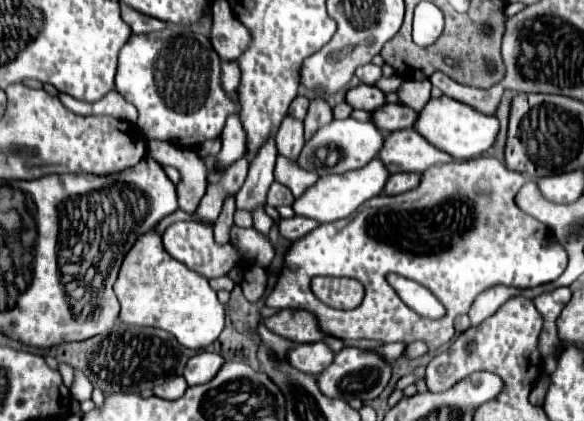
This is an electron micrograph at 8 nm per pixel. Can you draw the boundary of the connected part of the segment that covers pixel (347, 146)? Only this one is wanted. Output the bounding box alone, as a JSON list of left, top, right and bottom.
[296,117,384,177]

